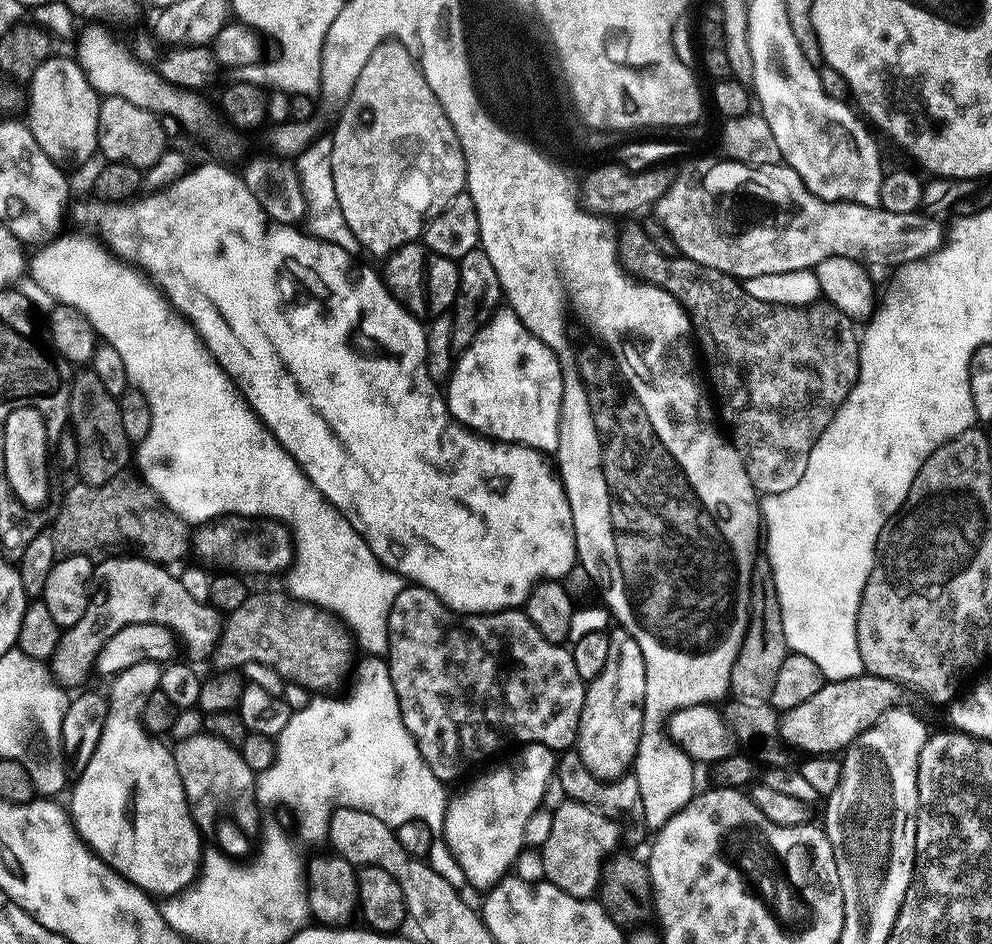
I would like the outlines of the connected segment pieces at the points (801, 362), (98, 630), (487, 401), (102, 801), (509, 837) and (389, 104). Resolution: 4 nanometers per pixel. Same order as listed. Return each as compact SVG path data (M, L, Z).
M634 222L628 224L618 236L618 260L625 273L629 277L648 285L655 285L657 288L668 292L684 308L684 313L688 316L688 321L692 323L695 343L704 351L704 360L708 363L708 376L712 379L712 388L716 391L716 396L720 399L720 412L724 415L724 420L728 423L726 427L730 442L738 450L738 454L744 459L746 474L750 474L750 482L756 487L757 493L768 495L768 498L775 498L790 490L790 486L798 486L802 474L806 474L806 462L810 462L810 450L814 450L814 442L822 438L826 426L835 416L838 416L838 405L846 402L848 391L856 385L858 370L860 369L860 342L858 332L855 332L854 322L842 310L838 310L833 304L827 302L815 302L805 307L796 307L786 304L771 304L770 302L758 301L753 295L747 294L744 284L735 277L728 276L719 268L708 268L705 264L700 264L695 258L684 257L679 254L673 258L662 257L656 249L649 247L646 234L641 225Z
M109 558L106 560L101 560L99 563L95 565L94 568L94 576L97 581L101 580L104 585L101 586L100 589L93 591L91 593L90 599L88 601L88 605L86 606L86 614L82 614L82 618L78 618L78 622L74 622L74 626L72 628L69 628L67 630L61 631L60 633L60 641L58 642L58 646L54 650L54 654L52 655L52 659L50 661L50 676L53 681L61 689L64 690L70 690L70 688L76 688L79 689L81 686L79 684L84 684L88 680L88 675L93 675L94 669L96 667L96 659L98 658L100 651L104 646L106 646L106 642L110 638L114 638L114 634L118 634L120 630L125 628L126 626L134 626L135 624L165 624L166 627L169 628L170 631L176 633L177 637L181 641L184 640L188 646L188 652L192 656L197 656L198 659L204 660L213 655L213 652L216 649L217 644L220 642L220 633L222 631L222 616L221 613L218 612L215 608L212 607L210 603L207 604L199 604L198 602L194 602L193 598L190 598L190 595L186 592L186 590L183 589L183 582L180 578L177 578L176 576L172 577L167 567L154 564L150 560L145 560L143 558Z
M504 306L493 312L474 342L459 353L446 380L447 386L448 414L455 423L493 440L503 440L505 444L524 444L528 448L539 448L545 454L555 453L559 444L560 407L564 401L560 363L550 346L539 340L511 308Z
M142 662L120 672L111 681L112 689L106 692L108 713L102 738L94 750L94 758L90 758L86 770L75 781L70 815L84 843L119 876L125 876L131 884L137 884L143 892L153 897L166 898L183 892L195 881L202 859L202 832L188 809L186 790L182 790L182 778L178 778L178 766L172 757L172 748L164 745L160 741L163 739L157 738L144 727L144 707L150 694L160 687L160 670L159 664Z
M529 744L509 762L508 768L492 768L484 772L461 796L453 795L444 811L443 841L452 851L452 857L462 866L464 879L476 888L491 890L513 871L522 849L525 847L523 831L526 822L544 802L547 780L555 773L558 756L544 744Z
M385 42L380 44L372 53L362 72L358 75L357 84L353 88L353 94L339 113L340 121L336 124L336 133L330 136L332 142L332 173L334 174L334 194L338 196L338 206L342 206L342 218L346 218L346 226L358 238L361 249L366 253L373 252L379 258L387 257L404 244L411 244L421 239L424 225L429 216L440 211L445 204L450 203L458 193L465 191L468 183L468 171L466 170L466 158L460 145L460 139L446 110L440 105L440 99L430 90L426 78L422 74L417 57L412 56L400 44Z

